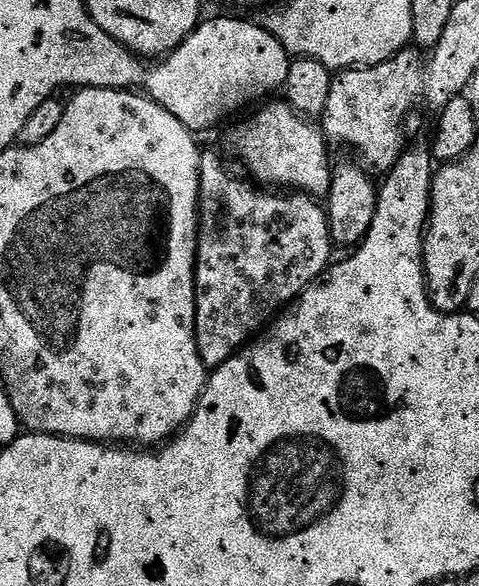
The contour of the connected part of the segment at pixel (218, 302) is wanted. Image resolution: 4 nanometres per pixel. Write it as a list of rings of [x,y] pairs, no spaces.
[[[205,151],[200,157],[200,229],[196,239],[196,345],[204,367],[208,370],[222,366],[235,356],[277,313],[293,303],[310,285],[315,284],[325,268],[329,267],[334,251],[332,235],[328,229],[328,213],[319,199],[309,196],[307,192],[292,190],[281,194],[276,190],[265,190],[247,179],[239,180],[224,165],[225,157],[221,156]]]

